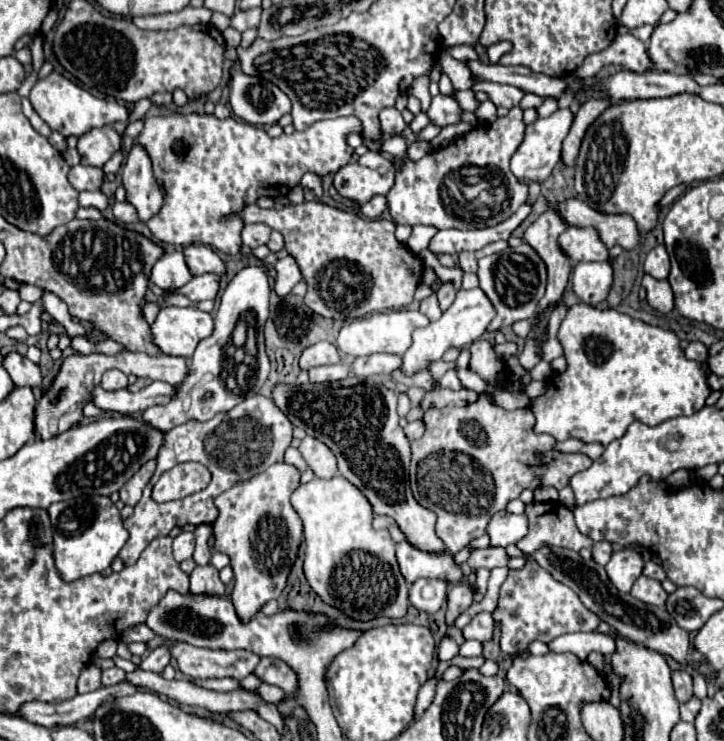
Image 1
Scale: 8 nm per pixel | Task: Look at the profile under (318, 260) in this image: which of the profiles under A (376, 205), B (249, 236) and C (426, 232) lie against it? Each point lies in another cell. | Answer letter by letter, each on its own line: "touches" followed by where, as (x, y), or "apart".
A: touches (368, 218)
B: touches (262, 223)
C: touches (411, 250)

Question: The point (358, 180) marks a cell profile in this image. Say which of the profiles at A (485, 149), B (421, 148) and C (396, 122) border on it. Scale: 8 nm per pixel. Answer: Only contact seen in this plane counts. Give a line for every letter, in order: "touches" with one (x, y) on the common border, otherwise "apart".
A: touches (393, 183)
B: apart
C: apart

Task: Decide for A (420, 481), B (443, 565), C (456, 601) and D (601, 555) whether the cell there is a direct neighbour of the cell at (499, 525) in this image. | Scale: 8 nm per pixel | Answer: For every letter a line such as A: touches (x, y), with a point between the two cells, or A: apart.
A: touches (492, 517)
B: apart
C: apart
D: apart

